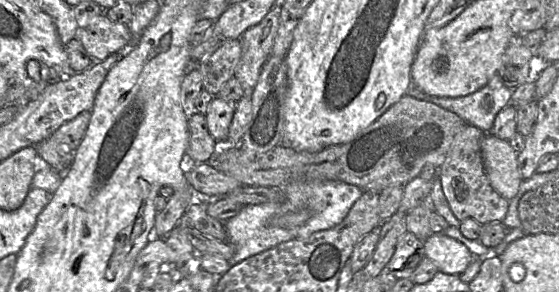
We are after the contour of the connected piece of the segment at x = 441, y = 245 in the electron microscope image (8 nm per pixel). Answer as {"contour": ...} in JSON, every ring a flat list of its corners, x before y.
{"contour":[[442,232,432,234,424,241,424,254,434,262,439,271,456,275,463,273,474,257,463,243]]}

